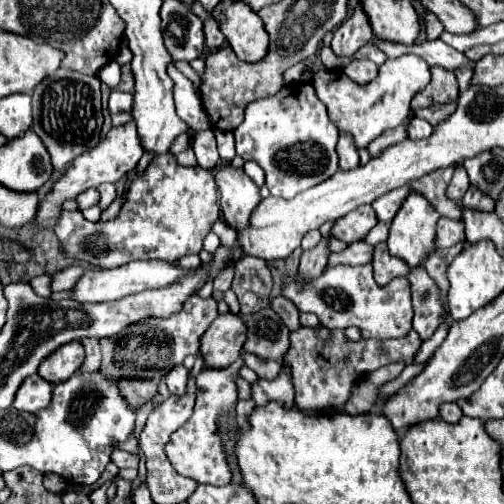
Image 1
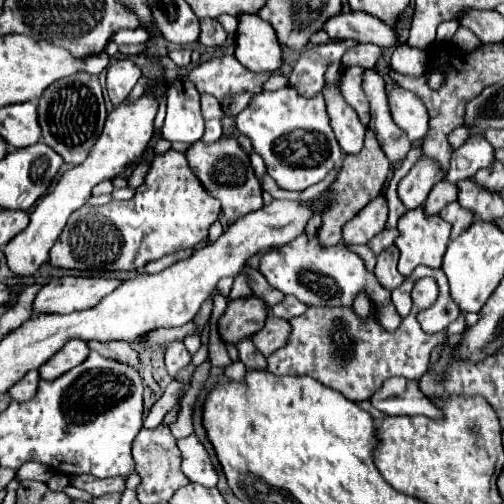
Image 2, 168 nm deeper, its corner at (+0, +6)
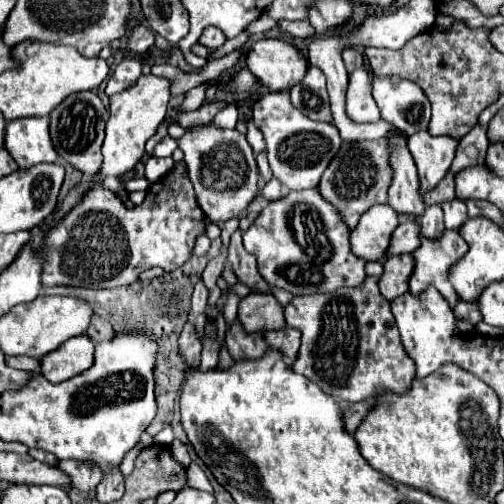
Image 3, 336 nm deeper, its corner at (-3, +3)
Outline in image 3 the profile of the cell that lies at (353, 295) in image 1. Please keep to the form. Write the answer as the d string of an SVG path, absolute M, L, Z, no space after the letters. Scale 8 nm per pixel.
M317 189L291 191L287 197L269 203L257 221L243 233L243 245L257 257L261 277L269 285L281 287L293 295L333 293L339 287L359 287L359 283L365 281L365 261L351 251L349 229L343 225L341 215L335 211L335 207L325 203Z

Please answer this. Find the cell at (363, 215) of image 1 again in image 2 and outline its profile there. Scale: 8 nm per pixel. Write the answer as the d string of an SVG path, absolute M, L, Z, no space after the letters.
M384 194L368 202L352 222L348 222L342 230L344 244L366 244L372 236L382 232L386 228L388 218L388 204Z

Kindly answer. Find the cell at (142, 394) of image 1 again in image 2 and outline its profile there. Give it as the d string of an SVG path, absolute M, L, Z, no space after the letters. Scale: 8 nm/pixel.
M90 340L88 342L90 350L96 350L100 352L102 356L108 356L108 358L114 358L122 364L130 364L130 366L136 366L140 368L140 360L138 360L138 354L130 348L128 342L124 340L110 340L110 342L98 342L98 340Z

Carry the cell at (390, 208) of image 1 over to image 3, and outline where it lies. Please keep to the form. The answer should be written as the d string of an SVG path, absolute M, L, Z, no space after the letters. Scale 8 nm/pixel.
M419 131L409 137L409 147L419 169L419 195L423 197L447 175L457 143L451 137L433 137Z

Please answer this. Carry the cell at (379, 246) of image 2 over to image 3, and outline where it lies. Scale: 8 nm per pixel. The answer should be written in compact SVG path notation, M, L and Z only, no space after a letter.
M401 221L399 227L391 235L391 245L387 247L387 257L399 255L399 253L413 253L415 247L419 247L419 223Z

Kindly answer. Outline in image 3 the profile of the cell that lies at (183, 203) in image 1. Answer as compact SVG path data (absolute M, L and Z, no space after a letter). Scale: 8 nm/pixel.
M183 161L175 163L175 167L157 183L153 183L147 191L147 197L141 205L127 209L115 195L109 191L97 191L97 185L85 195L85 199L47 233L47 241L43 245L45 251L45 267L43 267L43 285L77 285L77 287L121 287L137 281L137 277L151 267L163 267L165 271L173 271L181 267L195 247L199 235L205 235L205 213L197 203L197 195L193 191L193 183L189 179L187 167Z

